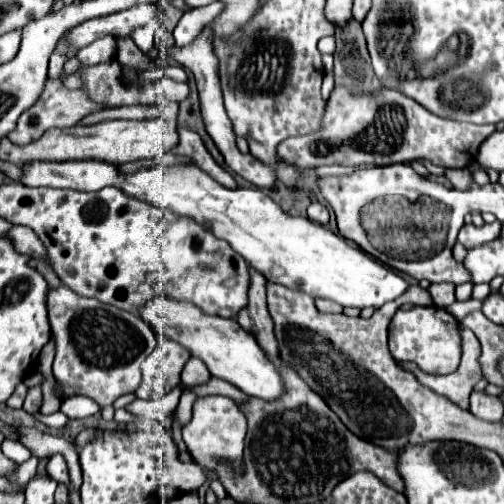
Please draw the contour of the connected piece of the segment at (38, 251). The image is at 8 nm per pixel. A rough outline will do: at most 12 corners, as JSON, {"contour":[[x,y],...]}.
{"contour":[[13,226],[3,234],[19,254],[45,258],[45,246],[27,226]]}

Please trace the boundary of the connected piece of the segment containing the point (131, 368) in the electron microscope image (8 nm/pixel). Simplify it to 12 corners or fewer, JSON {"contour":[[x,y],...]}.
{"contour":[[47,290],[59,398],[113,402],[157,344],[137,314]]}

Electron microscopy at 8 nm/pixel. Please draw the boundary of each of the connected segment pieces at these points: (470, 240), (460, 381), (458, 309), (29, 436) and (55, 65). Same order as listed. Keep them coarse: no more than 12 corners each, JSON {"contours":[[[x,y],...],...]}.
{"contours":[[[465,224],[459,242],[465,248],[487,244],[501,234],[501,224],[481,228]],[[459,324],[462,356],[449,376],[429,376],[413,362],[397,362],[419,384],[469,410],[469,392],[481,380],[481,346]],[[481,300],[455,302],[447,308],[457,320],[481,310]],[[17,426],[35,458],[61,454],[73,488],[81,488],[79,458],[71,442],[37,428]],[[65,46],[50,56],[48,76],[57,78],[63,70]]]}

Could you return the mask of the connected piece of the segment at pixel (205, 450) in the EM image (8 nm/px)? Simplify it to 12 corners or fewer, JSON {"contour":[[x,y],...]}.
{"contour":[[227,396],[197,398],[183,428],[189,454],[239,466],[247,420]]}

